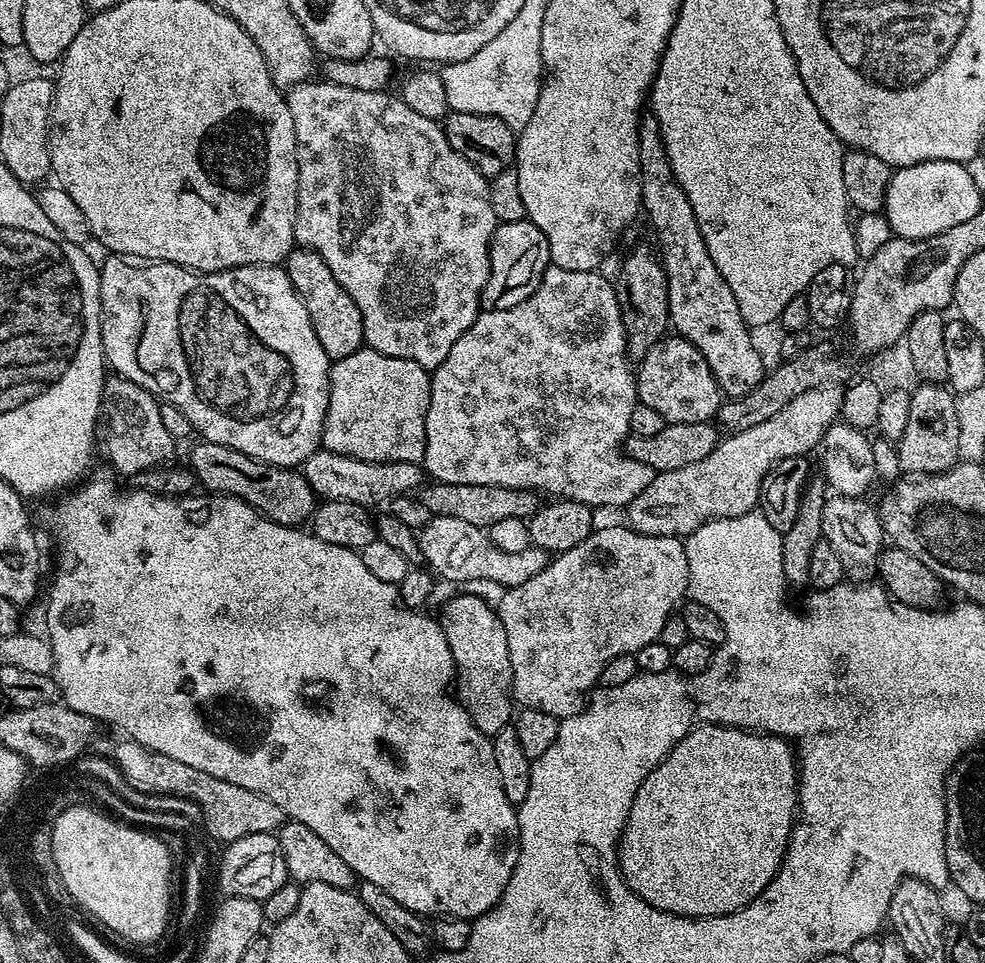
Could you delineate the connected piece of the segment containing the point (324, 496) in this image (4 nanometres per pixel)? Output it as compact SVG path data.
M318 450L310 454L302 465L306 482L310 482L313 493L321 501L354 502L372 506L375 500L387 502L393 496L407 496L421 487L422 468L414 462L370 462L343 456L337 452Z

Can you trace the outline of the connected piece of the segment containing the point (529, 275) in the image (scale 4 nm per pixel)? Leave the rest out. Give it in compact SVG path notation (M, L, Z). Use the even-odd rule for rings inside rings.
M525 218L509 224L497 223L490 245L490 274L480 295L481 309L489 312L518 306L518 302L534 294L549 266L548 239L546 234L542 234L542 230L538 230L538 226L532 224L531 220Z

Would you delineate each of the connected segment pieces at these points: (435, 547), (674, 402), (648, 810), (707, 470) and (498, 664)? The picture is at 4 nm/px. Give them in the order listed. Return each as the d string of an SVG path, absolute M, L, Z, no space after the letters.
M433 516L426 526L419 529L420 555L423 563L441 580L453 580L457 585L470 582L474 578L486 578L498 582L504 589L522 586L522 582L534 578L534 574L546 570L550 553L541 548L527 548L519 554L506 554L490 542L487 531L478 526L470 526L461 519Z
M679 334L665 335L638 362L634 372L634 385L639 403L651 406L662 414L665 422L681 424L682 422L709 423L715 417L722 403L722 393L706 358L689 340Z
M697 724L668 751L668 755L638 786L630 814L620 832L620 842L616 849L616 858L620 861L620 873L638 894L650 906L675 916L725 916L745 908L776 876L780 863L788 853L788 840L792 836L792 826L798 815L798 756L793 745L782 736L770 736L763 732L754 732L746 728L728 728L725 724Z
M827 384L818 386L814 390L806 390L806 394L798 394L798 398L794 398L794 402L790 402L790 406L778 410L778 414L774 414L774 418L766 418L766 422L758 422L758 426L750 426L750 430L725 435L717 443L716 448L710 450L710 454L706 454L706 458L702 458L700 462L690 462L690 466L682 466L678 470L657 472L656 477L650 482L650 486L646 486L646 490L642 490L642 494L638 494L627 504L627 527L634 529L635 532L651 536L686 538L707 520L741 516L753 511L759 505L760 484L766 478L768 471L786 458L804 456L815 444L817 447L823 441L830 425L837 423L843 401L844 388L840 384Z
M453 594L441 606L438 623L446 638L446 646L450 646L454 669L454 695L457 701L466 710L470 722L474 722L474 726L478 726L478 730L483 736L489 738L496 736L498 730L509 727L514 720L510 646L506 646L506 630L502 630L499 611L486 602L482 602L482 598Z

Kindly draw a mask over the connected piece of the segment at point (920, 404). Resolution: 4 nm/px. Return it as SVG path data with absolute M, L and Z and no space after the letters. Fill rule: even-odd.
M920 382L910 392L910 419L901 434L896 449L901 473L913 476L933 476L950 470L960 460L958 452L957 397L943 383Z

